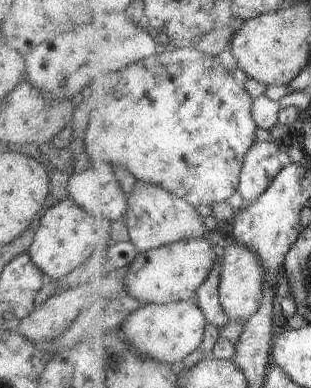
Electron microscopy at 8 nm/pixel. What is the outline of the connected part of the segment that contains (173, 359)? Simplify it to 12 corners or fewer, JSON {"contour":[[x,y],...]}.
{"contour":[[198,302],[145,304],[122,320],[140,353],[179,368],[203,345]]}

